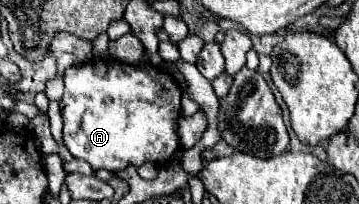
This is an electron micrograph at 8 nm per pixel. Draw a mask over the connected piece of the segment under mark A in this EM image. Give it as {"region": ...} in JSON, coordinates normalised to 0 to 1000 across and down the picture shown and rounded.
{"region":[[[273,294],[228,324],[201,324],[178,343],[178,461],[173,461],[173,676],[184,725],[206,775],[240,784],[262,833],[318,833],[334,843],[351,814],[390,824],[401,794],[468,804],[479,755],[501,725],[490,667],[490,588],[501,578],[501,471],[507,441],[479,382],[479,363],[440,343],[435,324],[362,324],[329,294]]]}

